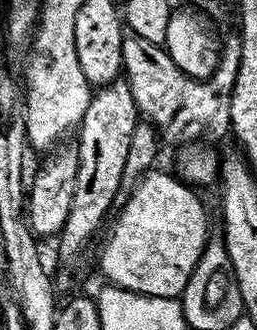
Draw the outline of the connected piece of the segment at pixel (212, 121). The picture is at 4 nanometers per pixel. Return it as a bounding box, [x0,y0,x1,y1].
[121,25,241,142]

